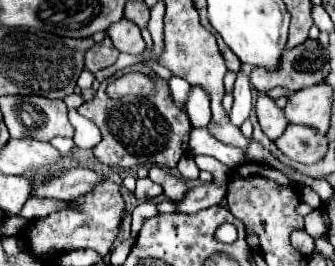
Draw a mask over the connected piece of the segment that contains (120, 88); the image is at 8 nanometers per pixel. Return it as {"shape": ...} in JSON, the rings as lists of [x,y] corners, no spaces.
{"shape":[[[129,72],[113,82],[109,82],[107,86],[107,96],[109,98],[123,98],[127,94],[133,96],[147,96],[155,90],[155,82],[149,80],[147,74],[141,72]]]}

